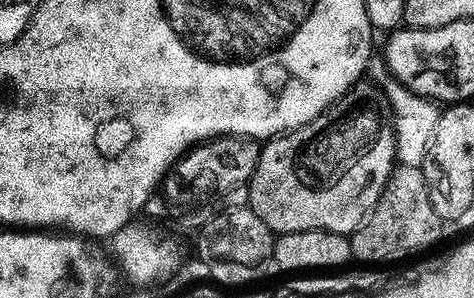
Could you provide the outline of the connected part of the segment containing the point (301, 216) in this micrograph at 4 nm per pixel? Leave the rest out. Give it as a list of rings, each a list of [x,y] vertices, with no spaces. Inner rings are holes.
[[[361,87],[354,88],[313,121],[268,138],[262,144],[259,163],[247,182],[248,208],[253,209],[255,215],[259,215],[259,219],[263,219],[263,223],[267,223],[277,235],[316,229],[351,235],[365,222],[379,199],[395,168],[396,156],[397,141],[393,137],[392,124],[381,126],[376,103],[365,97]]]

